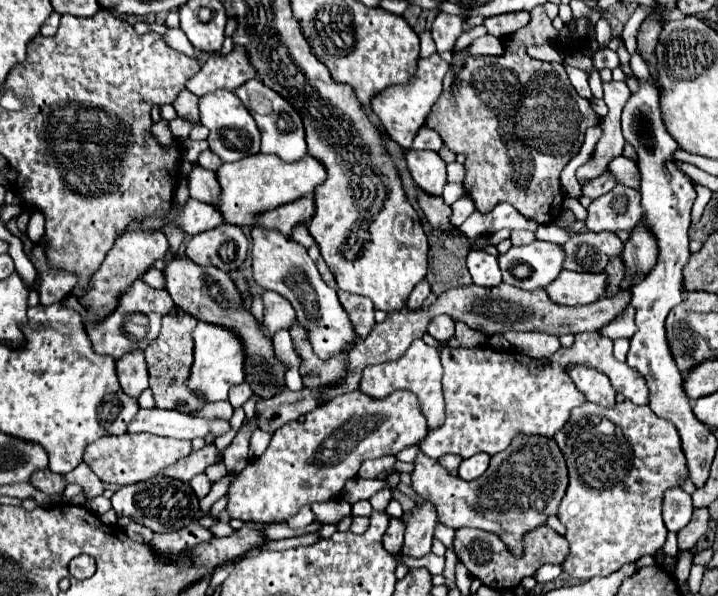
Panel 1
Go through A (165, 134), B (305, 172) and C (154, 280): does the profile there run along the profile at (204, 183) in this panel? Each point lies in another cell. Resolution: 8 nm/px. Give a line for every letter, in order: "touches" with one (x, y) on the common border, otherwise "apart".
A: apart
B: touches (219, 188)
C: apart

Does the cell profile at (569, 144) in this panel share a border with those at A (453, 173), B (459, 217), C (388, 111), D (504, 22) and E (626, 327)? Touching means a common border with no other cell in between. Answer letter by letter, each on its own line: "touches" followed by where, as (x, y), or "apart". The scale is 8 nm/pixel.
A: touches (464, 177)
B: touches (470, 199)
C: touches (431, 107)
D: touches (520, 28)
E: apart

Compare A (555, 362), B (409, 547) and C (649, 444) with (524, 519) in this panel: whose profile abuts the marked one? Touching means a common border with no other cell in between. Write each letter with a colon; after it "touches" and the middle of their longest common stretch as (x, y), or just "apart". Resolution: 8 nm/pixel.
A: touches (522, 434)
B: touches (434, 508)
C: touches (567, 472)

